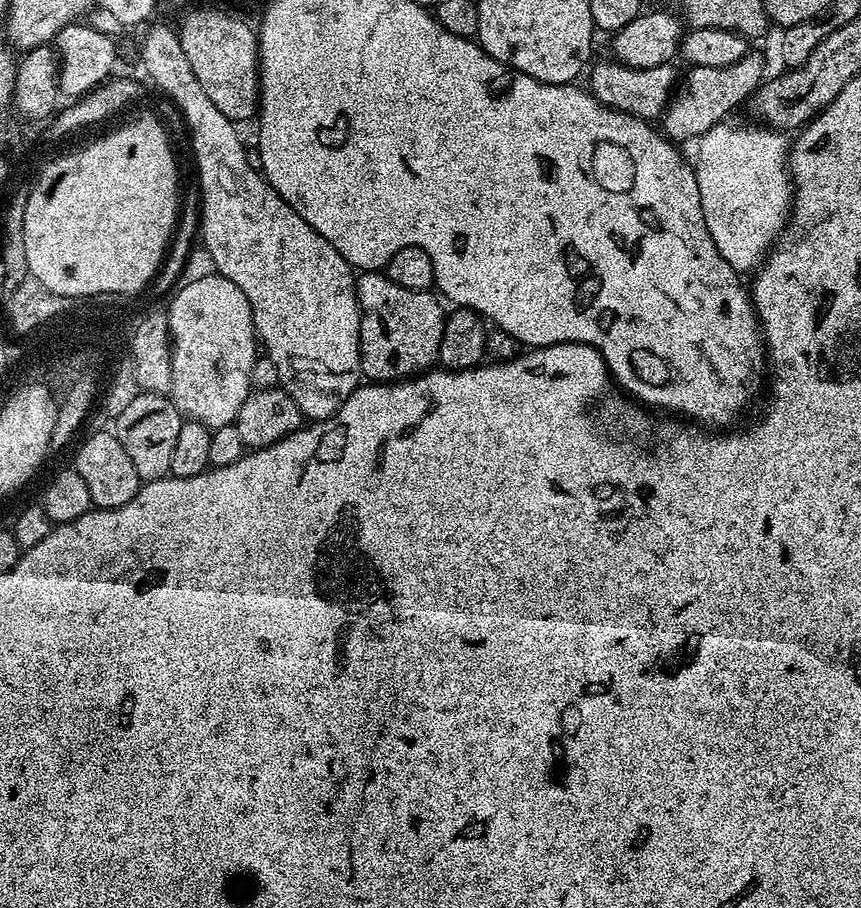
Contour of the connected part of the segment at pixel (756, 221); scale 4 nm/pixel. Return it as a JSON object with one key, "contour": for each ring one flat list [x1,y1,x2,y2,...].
{"contour":[[732,123,715,124,706,135,699,137,700,161,695,161,694,167,698,194,702,194,702,214,706,218,710,238,714,238,714,246,718,246,718,254,730,262,735,272,748,274,763,265,768,249,776,243,792,211,794,189,788,166,790,140,784,137,787,135,783,131,775,128,751,128,748,124]]}

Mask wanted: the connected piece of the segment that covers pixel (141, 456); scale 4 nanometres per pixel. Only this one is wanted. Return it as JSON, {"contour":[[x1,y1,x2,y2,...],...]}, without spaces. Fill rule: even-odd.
{"contour":[[141,391,134,402,114,418,114,431,122,450,126,450,134,470,138,470,141,481,160,480,170,473,170,458,178,442,178,430,182,414,167,395]]}

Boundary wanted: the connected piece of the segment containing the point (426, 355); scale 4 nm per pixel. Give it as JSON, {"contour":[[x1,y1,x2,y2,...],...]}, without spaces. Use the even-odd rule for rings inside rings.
{"contour":[[383,271,360,272,356,276,356,301,360,303,360,371,365,381,407,380,429,371,437,363,446,309,432,295,431,291,406,290,406,286,398,286]]}

